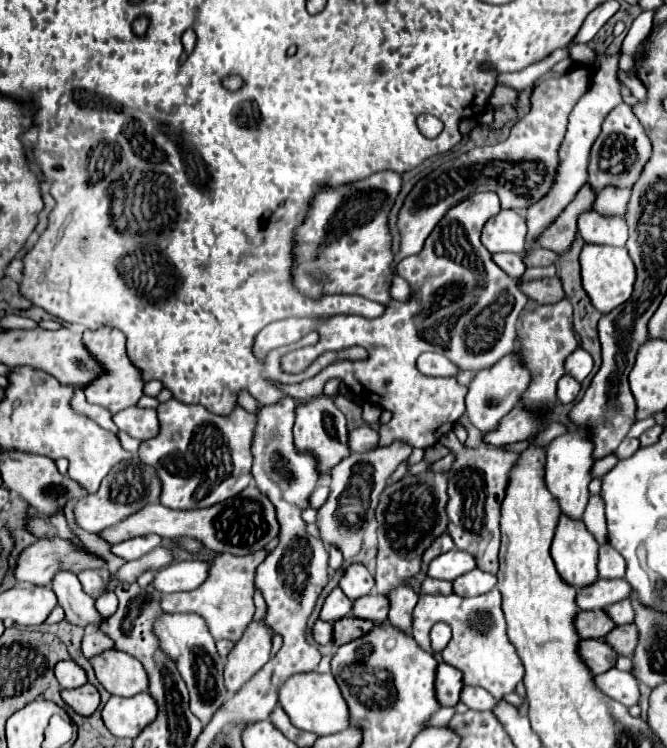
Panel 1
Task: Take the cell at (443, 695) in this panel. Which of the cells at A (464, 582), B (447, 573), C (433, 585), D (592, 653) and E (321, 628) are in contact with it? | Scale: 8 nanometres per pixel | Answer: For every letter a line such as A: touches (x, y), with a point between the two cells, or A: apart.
A: apart
B: apart
C: apart
D: apart
E: apart

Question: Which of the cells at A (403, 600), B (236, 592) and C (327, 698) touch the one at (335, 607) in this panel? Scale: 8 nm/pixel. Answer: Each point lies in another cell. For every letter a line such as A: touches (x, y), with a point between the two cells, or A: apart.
A: apart
B: apart
C: apart

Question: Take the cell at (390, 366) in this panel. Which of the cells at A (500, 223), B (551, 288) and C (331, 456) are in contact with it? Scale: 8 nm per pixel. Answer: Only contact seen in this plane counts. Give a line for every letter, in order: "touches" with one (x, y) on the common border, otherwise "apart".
A: touches (481, 231)
B: touches (523, 293)
C: touches (309, 397)

